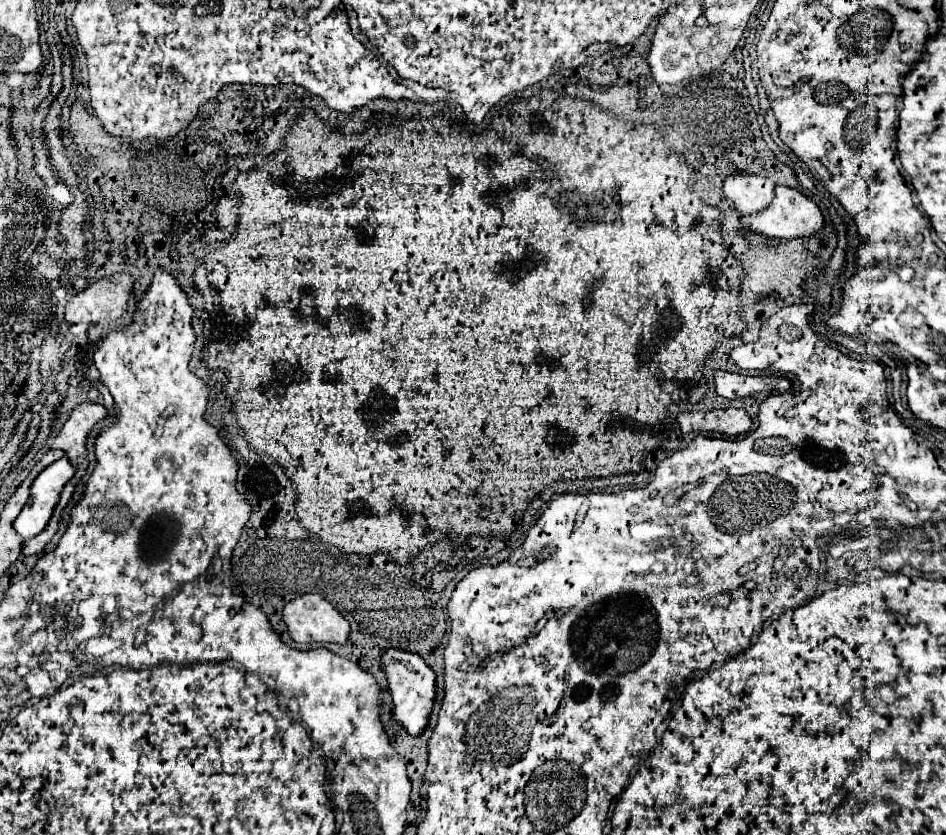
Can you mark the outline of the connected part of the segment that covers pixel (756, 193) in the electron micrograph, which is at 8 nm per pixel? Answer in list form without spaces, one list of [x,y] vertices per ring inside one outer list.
[[[737,171],[723,177],[723,193],[735,203],[741,213],[763,209],[773,199],[775,183],[769,177],[753,175],[749,171]]]

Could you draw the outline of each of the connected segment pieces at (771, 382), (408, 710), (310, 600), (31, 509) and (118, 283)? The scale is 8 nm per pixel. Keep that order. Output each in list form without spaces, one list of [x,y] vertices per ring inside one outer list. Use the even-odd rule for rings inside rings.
[[[715,371],[715,387],[721,397],[727,399],[737,399],[737,397],[747,397],[751,393],[759,391],[787,391],[791,389],[789,379],[785,377],[751,377],[751,375],[739,375],[739,373],[729,373],[729,371]]]
[[[387,649],[389,663],[385,665],[385,675],[389,681],[389,693],[393,697],[393,719],[401,723],[409,735],[419,735],[427,725],[433,699],[435,699],[435,673],[427,667],[427,663],[411,651],[405,649]]]
[[[299,595],[283,609],[283,621],[297,643],[345,643],[349,623],[321,595]]]
[[[59,459],[45,467],[31,485],[31,501],[21,509],[19,517],[13,521],[13,529],[23,537],[31,539],[45,529],[63,485],[73,477],[75,469],[69,459]]]
[[[115,273],[103,277],[75,293],[65,305],[63,317],[67,323],[113,323],[127,311],[131,289],[131,275]]]

